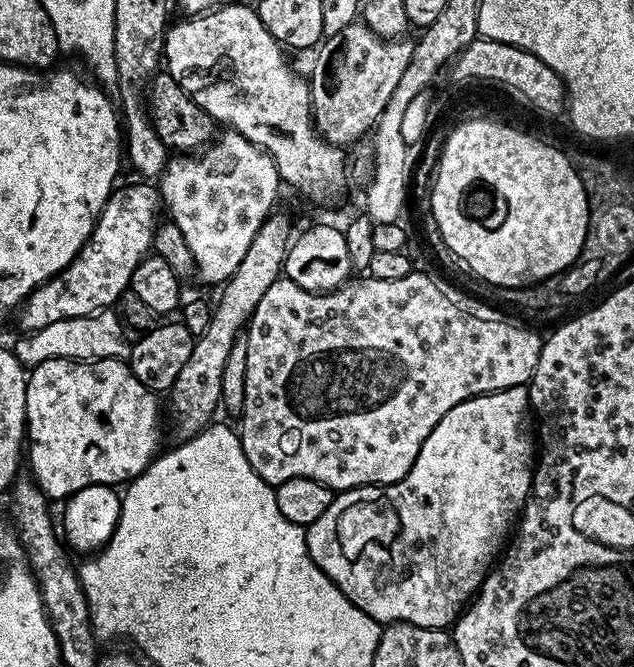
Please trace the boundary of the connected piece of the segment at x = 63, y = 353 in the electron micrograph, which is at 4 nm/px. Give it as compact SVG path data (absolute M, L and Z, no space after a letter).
M112 310L95 312L92 316L82 318L66 318L62 322L50 322L50 326L21 335L19 338L21 340L14 344L14 351L18 362L28 370L36 368L50 358L124 360L132 354L129 333L123 320Z

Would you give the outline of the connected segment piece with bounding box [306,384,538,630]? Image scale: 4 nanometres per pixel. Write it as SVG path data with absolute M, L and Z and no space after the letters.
M525 385L510 386L506 390L488 392L484 396L464 400L458 406L454 406L454 410L447 412L438 422L438 426L434 426L434 430L430 430L430 438L422 442L422 450L418 450L414 466L398 483L349 488L333 495L330 510L326 510L326 514L322 514L318 522L307 525L310 558L314 558L314 562L339 586L342 594L346 594L346 598L350 598L350 602L358 606L358 610L370 614L370 618L374 618L382 626L403 622L423 628L451 629L460 619L460 613L464 611L469 601L479 592L480 585L487 578L494 561L501 555L518 517L523 513L524 504L532 492L532 474L537 459L538 444L534 439L534 420L530 415L528 390Z

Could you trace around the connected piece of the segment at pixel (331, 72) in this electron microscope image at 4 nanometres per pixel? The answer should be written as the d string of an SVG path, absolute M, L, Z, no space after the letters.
M362 22L343 27L338 34L327 37L315 49L310 91L312 122L316 131L330 144L348 146L351 140L371 133L382 114L394 86L410 64L413 41L408 38L383 40Z

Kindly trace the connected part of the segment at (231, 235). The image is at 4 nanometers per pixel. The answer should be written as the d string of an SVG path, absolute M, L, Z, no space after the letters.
M231 130L217 135L199 154L176 154L158 178L167 215L182 230L196 263L194 272L208 284L223 285L242 266L254 234L273 211L282 181L269 152Z

